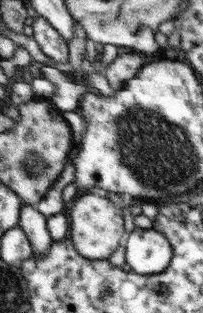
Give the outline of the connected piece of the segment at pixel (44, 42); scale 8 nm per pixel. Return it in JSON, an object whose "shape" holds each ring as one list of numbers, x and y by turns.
{"shape":[[43,16,30,21,33,28,33,37,38,42,43,54,52,59,54,64,66,64,68,58,67,42,61,38,60,33]]}

